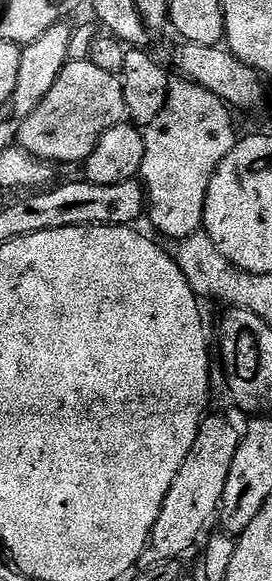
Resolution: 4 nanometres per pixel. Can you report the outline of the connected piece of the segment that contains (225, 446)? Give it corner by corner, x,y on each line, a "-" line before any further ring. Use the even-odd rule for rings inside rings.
204,415
197,442
193,442
189,458
185,458
181,470
177,470
177,478
173,478
173,486
169,486
169,494
165,494
161,514
151,531
151,543
143,551
144,565
178,561
178,556
185,555
198,542
199,535
201,540
208,531
207,523
216,519
225,494
225,482
229,482
229,466
233,466
233,458
239,449
241,432
225,417
211,415

